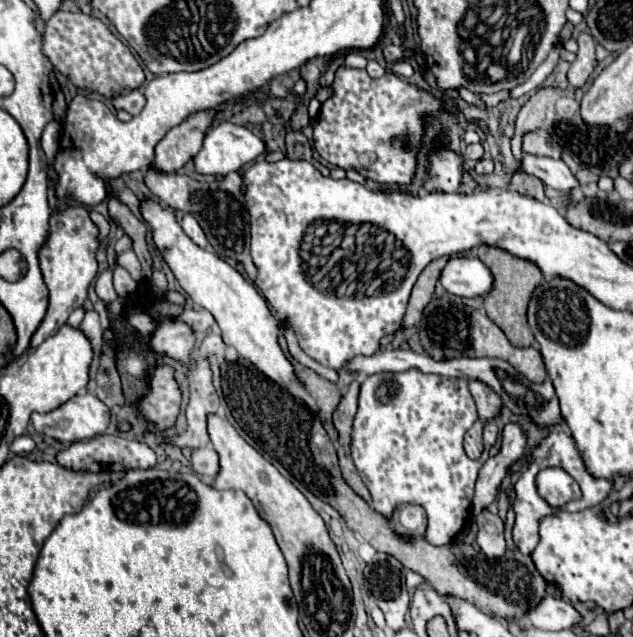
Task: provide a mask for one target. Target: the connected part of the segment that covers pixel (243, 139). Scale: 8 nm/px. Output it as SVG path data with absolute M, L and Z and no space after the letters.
M226 121L226 123L220 123L220 125L216 125L214 129L210 129L206 133L202 151L194 157L194 163L196 163L198 173L204 173L204 175L216 175L216 173L218 175L228 175L230 171L240 171L246 165L254 163L266 151L268 151L266 143L258 135L254 135L250 129L246 129L242 125L234 125L234 123Z

